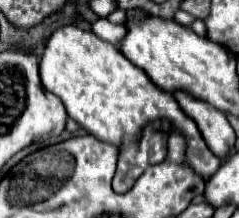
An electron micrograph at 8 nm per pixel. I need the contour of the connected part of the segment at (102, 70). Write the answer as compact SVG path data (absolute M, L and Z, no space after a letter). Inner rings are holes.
M75 24L57 28L45 42L39 72L43 88L61 98L67 114L75 122L79 122L89 134L105 142L117 144L121 148L119 166L113 178L115 192L119 194L127 192L147 166L165 160L167 156L165 132L155 132L147 140L139 142L139 130L145 124L151 124L153 120L167 118L179 132L185 134L187 162L197 174L213 176L221 166L221 160L207 148L195 122L181 112L175 98L169 92L157 88L143 70L131 66L131 62L113 44L99 40L93 32L87 32Z

